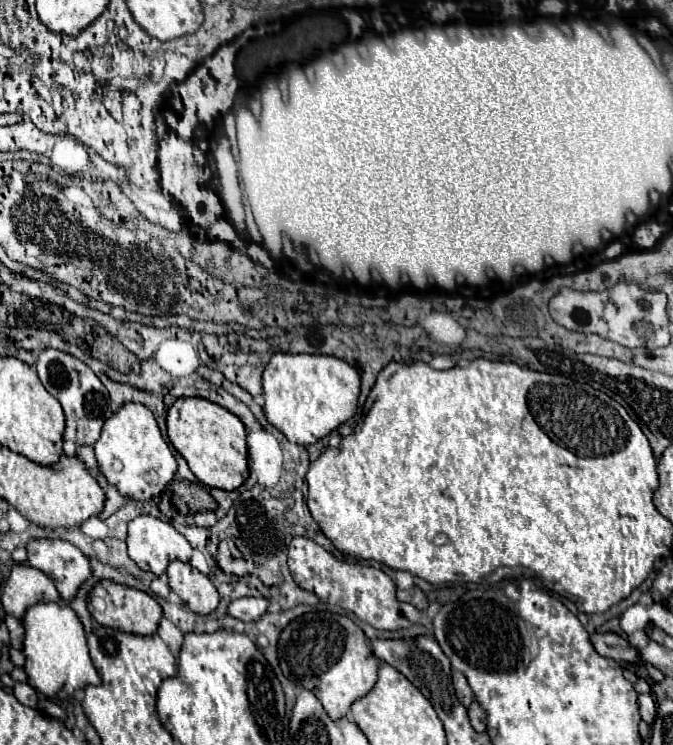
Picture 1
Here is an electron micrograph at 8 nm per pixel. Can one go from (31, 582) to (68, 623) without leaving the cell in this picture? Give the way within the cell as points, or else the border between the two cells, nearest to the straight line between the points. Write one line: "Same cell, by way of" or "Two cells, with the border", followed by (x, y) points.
Two cells, with the border (22, 623), (24, 620), (24, 613), (26, 613), (28, 609), (31, 609), (33, 606), (35, 606), (35, 604), (61, 603)

